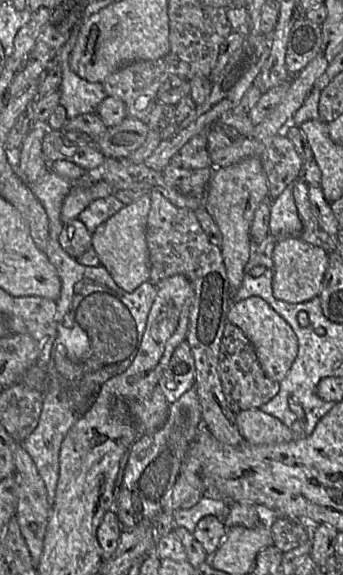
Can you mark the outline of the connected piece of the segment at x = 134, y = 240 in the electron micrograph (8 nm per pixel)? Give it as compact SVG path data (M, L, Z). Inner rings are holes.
M149 194L125 205L116 214L92 232L92 248L96 251L100 265L104 266L115 283L126 292L133 292L150 277L149 250L146 243L146 226L151 207Z

